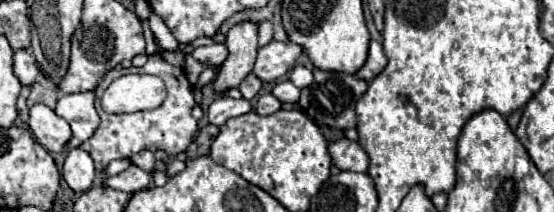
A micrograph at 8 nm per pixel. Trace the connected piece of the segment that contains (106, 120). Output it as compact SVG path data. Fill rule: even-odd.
M150 55L146 65L136 69L136 67L130 67L130 69L112 69L110 73L106 73L106 77L98 83L98 89L94 91L96 93L96 109L100 113L100 127L98 131L88 139L84 141L80 147L84 151L88 151L94 159L94 165L98 171L104 171L108 167L110 161L114 159L124 159L124 157L132 157L144 149L148 151L166 151L168 155L176 155L176 153L182 153L186 151L186 147L192 143L192 137L198 129L198 123L196 119L192 117L192 107L194 107L194 93L192 93L192 85L184 73L184 69L180 67L174 67L170 63L166 63L160 55ZM126 73L150 73L150 75L158 75L164 83L166 83L166 89L168 89L168 99L154 111L136 111L136 113L120 113L120 115L110 115L102 109L100 105L100 97L102 93L106 91L106 87L118 79L120 75L126 75Z

